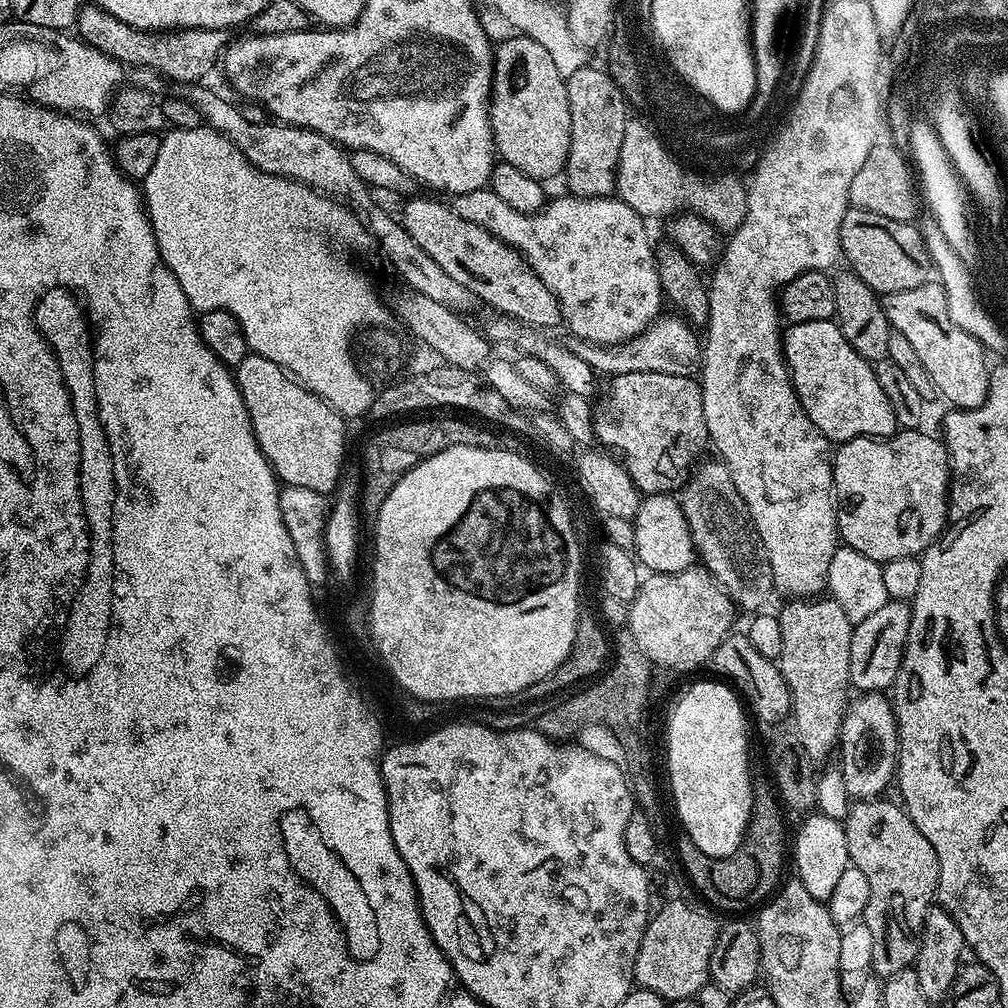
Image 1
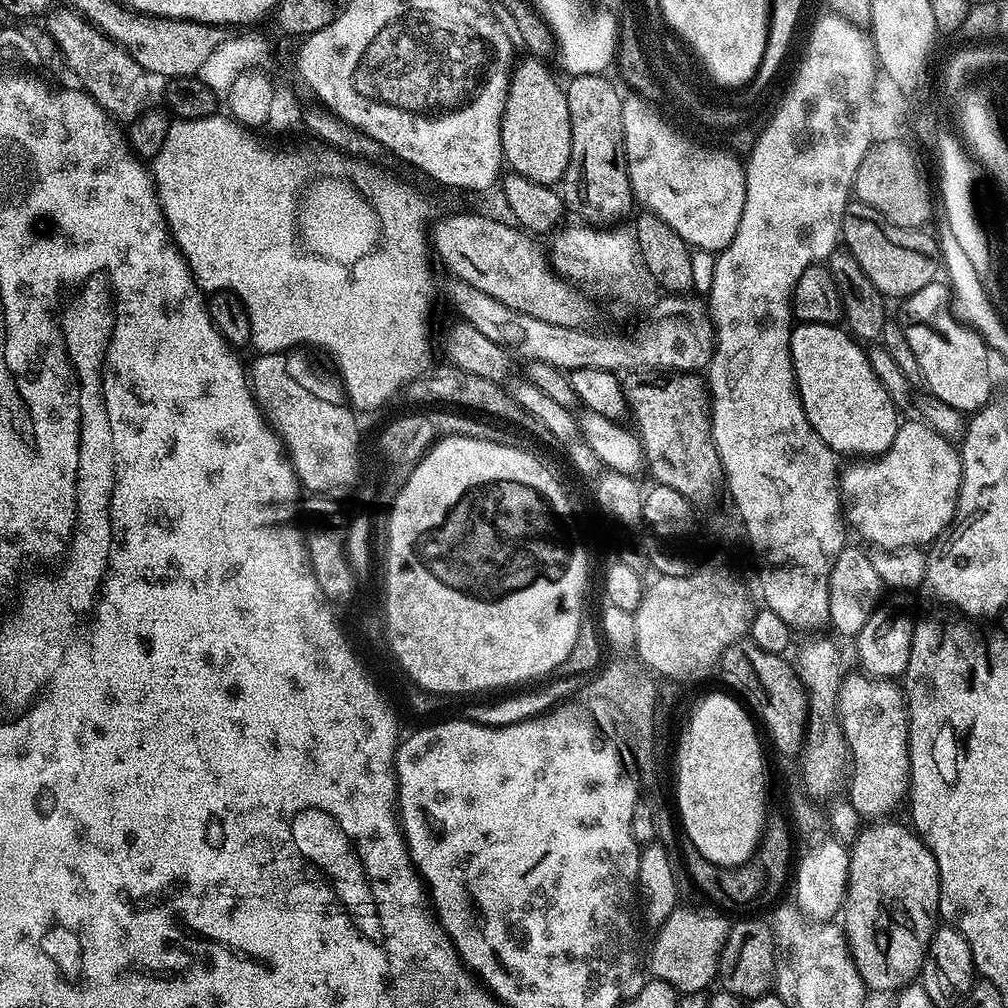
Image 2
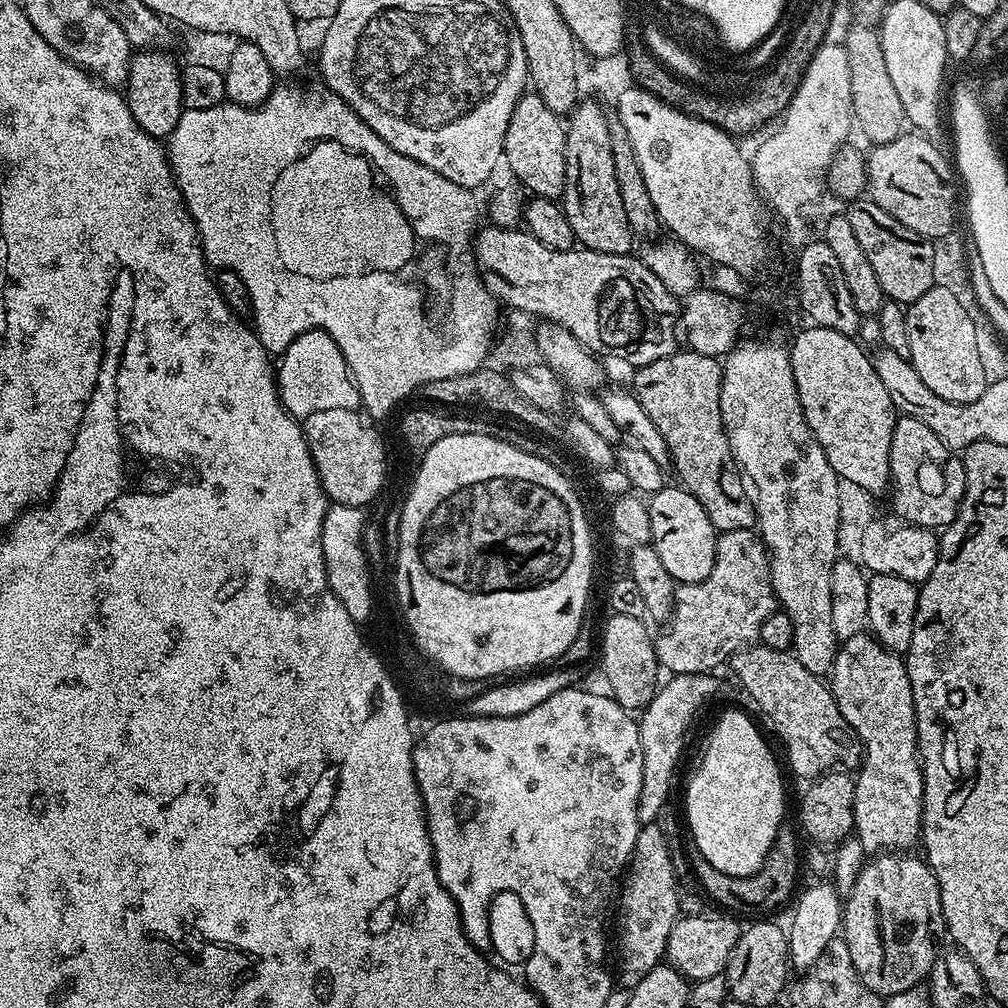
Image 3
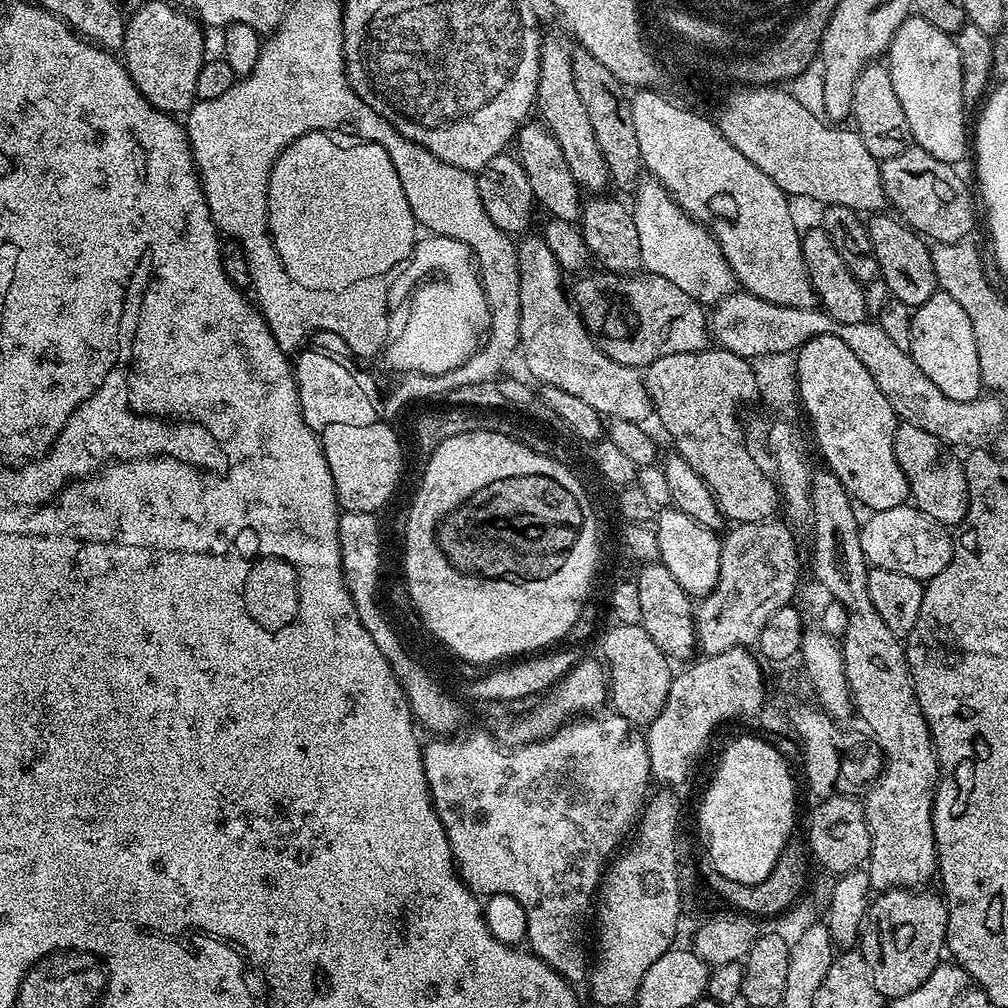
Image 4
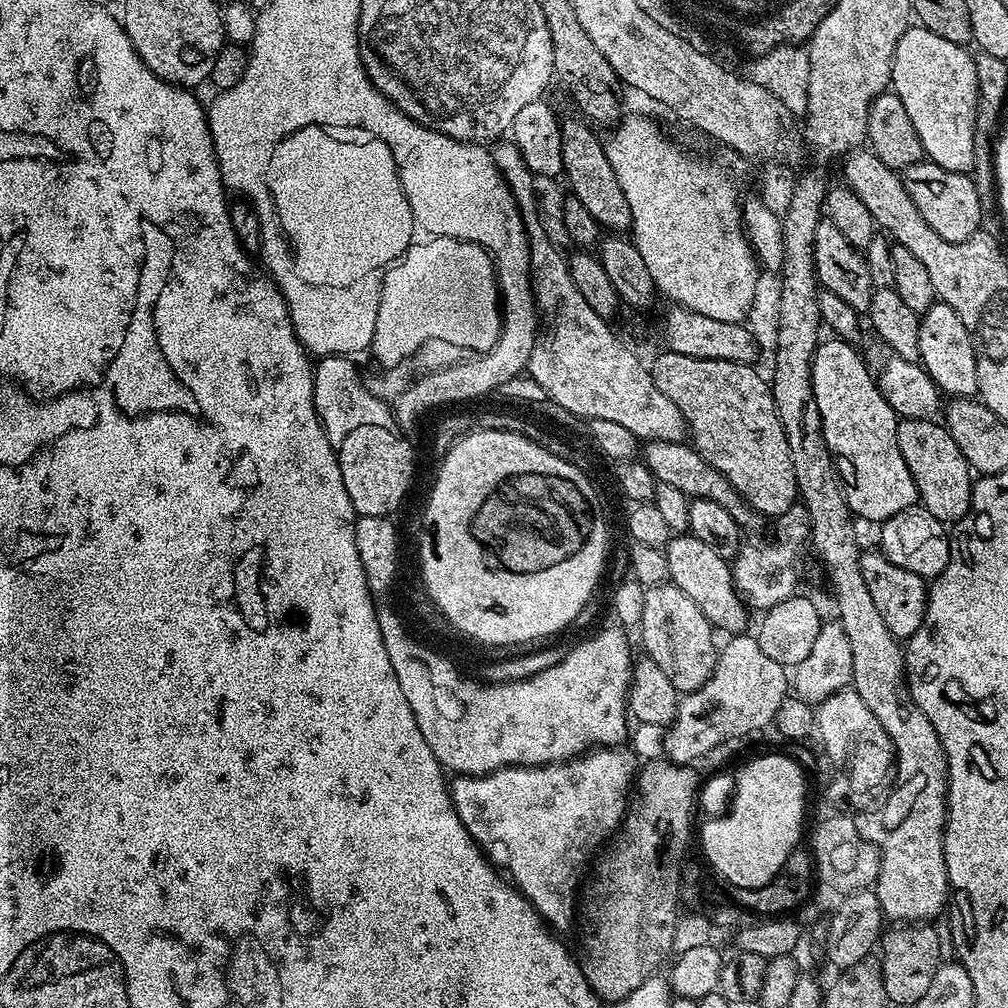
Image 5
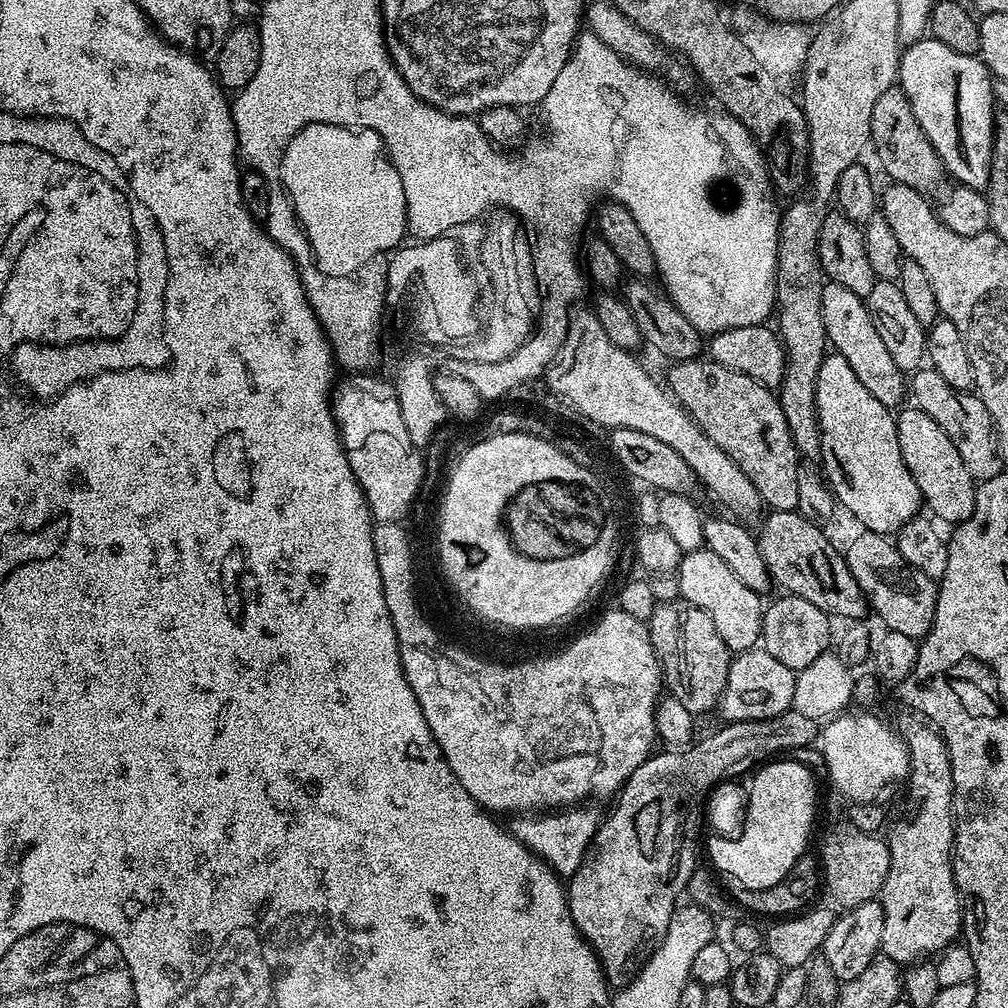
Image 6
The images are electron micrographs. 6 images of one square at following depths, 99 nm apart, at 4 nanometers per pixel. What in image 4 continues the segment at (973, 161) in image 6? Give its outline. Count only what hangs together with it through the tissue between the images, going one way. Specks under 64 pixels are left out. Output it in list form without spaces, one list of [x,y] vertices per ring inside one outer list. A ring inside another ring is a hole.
[[[912,14],[898,26],[886,53],[886,67],[894,94],[902,102],[906,122],[910,122],[915,147],[934,154],[953,166],[970,152],[970,132],[964,129],[964,95],[962,94],[962,62],[955,39],[949,33],[930,26],[921,16]]]

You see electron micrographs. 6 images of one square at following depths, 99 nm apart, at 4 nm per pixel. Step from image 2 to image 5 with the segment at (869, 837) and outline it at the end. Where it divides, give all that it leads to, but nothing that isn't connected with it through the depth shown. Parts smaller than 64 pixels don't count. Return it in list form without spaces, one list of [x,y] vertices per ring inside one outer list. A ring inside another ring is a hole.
[[[908,922],[903,926],[892,926],[892,929],[889,927],[883,933],[882,948],[884,944],[884,953],[879,953],[878,959],[889,1005],[905,1004],[905,1006],[911,1006],[925,996],[926,990],[930,989],[930,982],[933,981],[934,974],[942,963],[942,957],[940,957],[940,936],[932,927],[933,925],[928,922]]]

